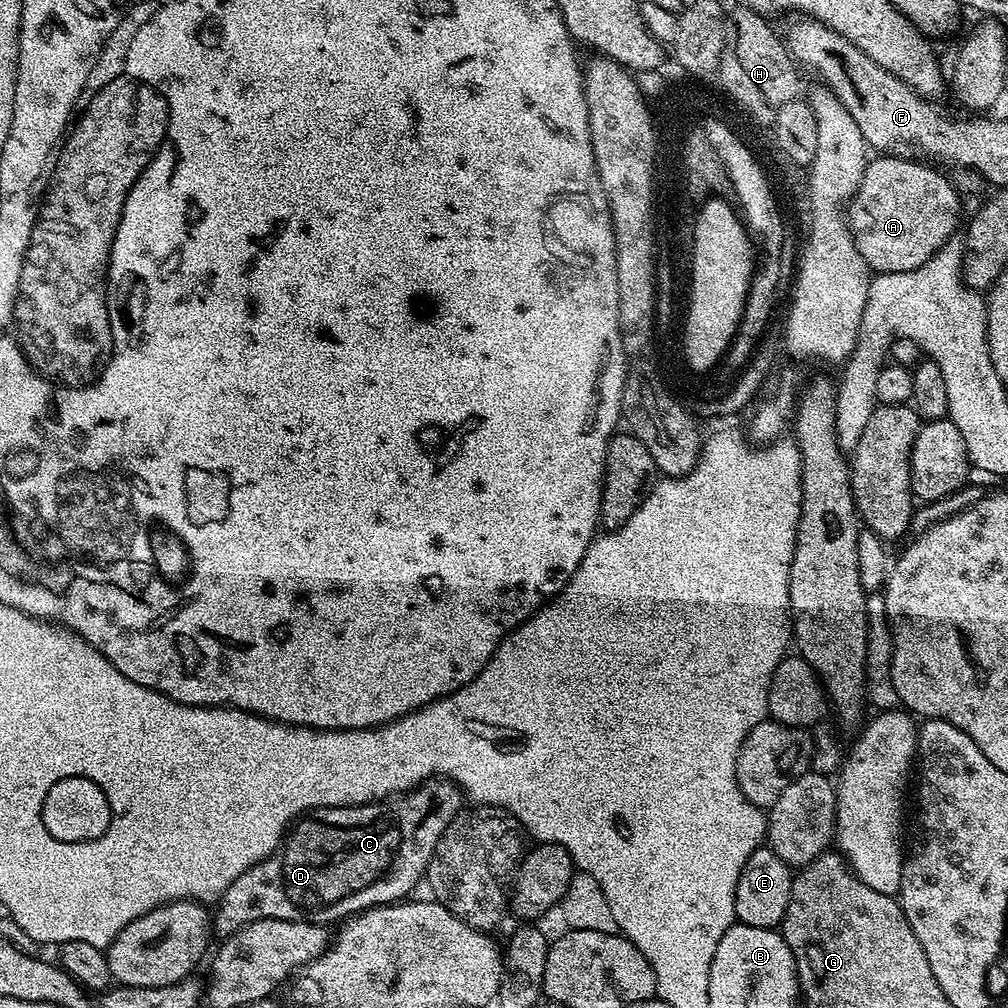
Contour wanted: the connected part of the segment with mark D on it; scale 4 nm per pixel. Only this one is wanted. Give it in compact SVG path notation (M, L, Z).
M443 778L425 780L424 783L418 785L417 788L412 789L412 800L406 804L406 810L404 810L404 838L406 838L406 840L404 840L404 844L402 844L402 866L400 866L400 870L398 870L398 872L402 872L402 868L406 870L408 882L406 882L406 884L404 884L404 882L398 882L398 884L390 884L390 882L386 882L384 894L380 894L380 884L378 884L378 888L374 888L374 890L366 890L366 894L358 894L358 892L354 892L354 890L350 890L350 888L348 888L348 882L340 882L340 846L338 846L338 830L324 828L324 832L322 832L322 828L320 828L320 826L306 826L306 844L304 844L302 834L300 834L300 838L292 840L292 848L288 846L288 843L286 843L286 846L280 846L276 849L276 851L269 854L268 857L262 862L258 862L253 868L246 870L238 878L234 878L234 882L230 882L230 886L225 892L222 893L222 895L220 895L218 903L215 905L215 908L217 907L216 912L214 908L215 935L217 932L217 934L220 935L220 938L233 936L239 928L244 928L247 924L253 924L259 920L306 920L313 924L323 924L328 926L331 925L331 920L341 919L340 921L343 921L345 918L351 917L353 914L359 914L367 909L379 908L385 904L403 901L409 894L415 893L414 891L418 888L419 882L421 883L421 881L425 879L428 871L428 863L434 854L434 850L438 846L438 842L442 838L442 834L446 834L446 826L450 826L452 819L462 810L463 804L460 803L465 803L465 800L466 797L462 789L459 788L459 786L457 786L457 784L455 784L452 780L445 780Z

